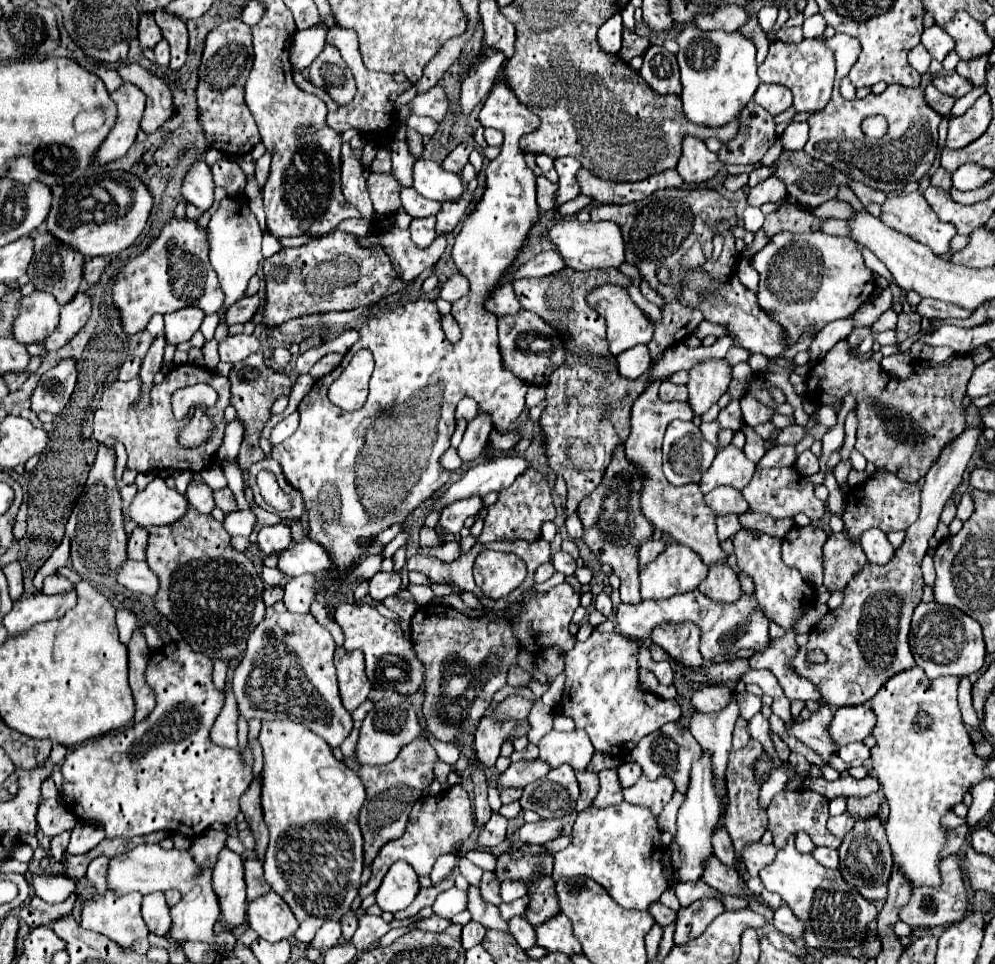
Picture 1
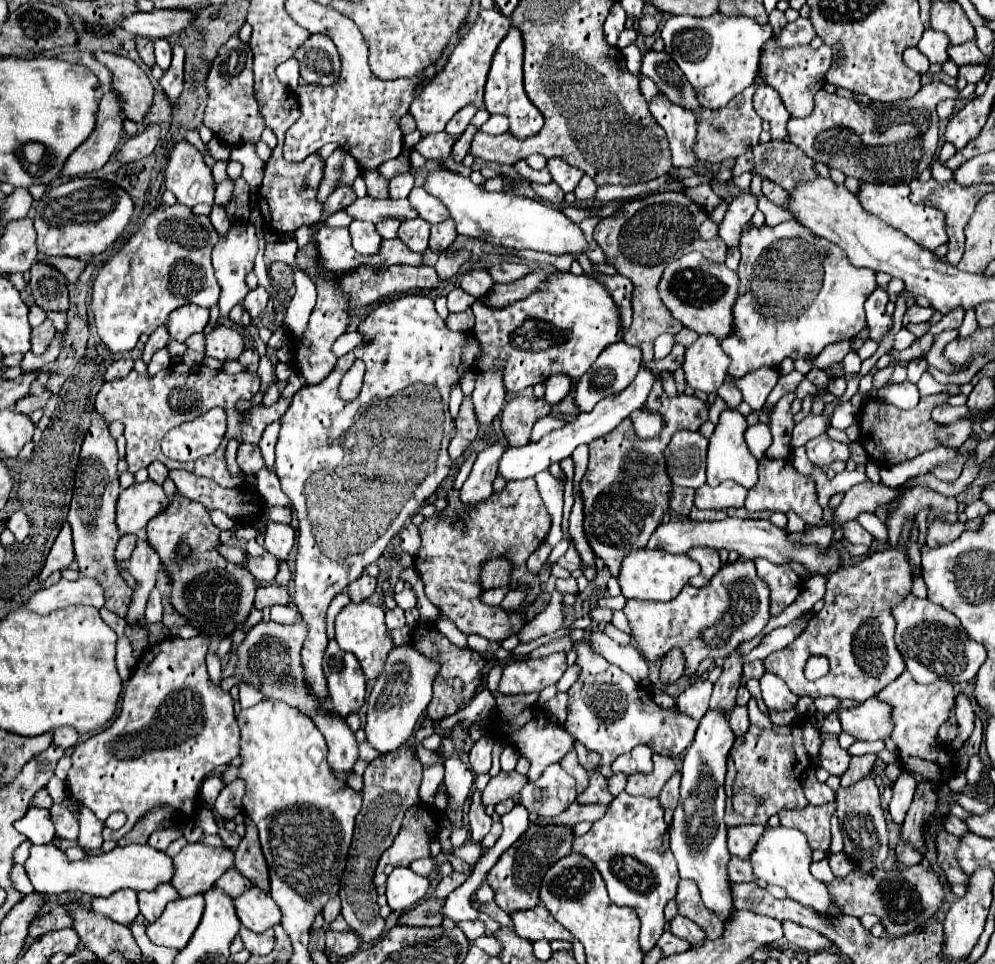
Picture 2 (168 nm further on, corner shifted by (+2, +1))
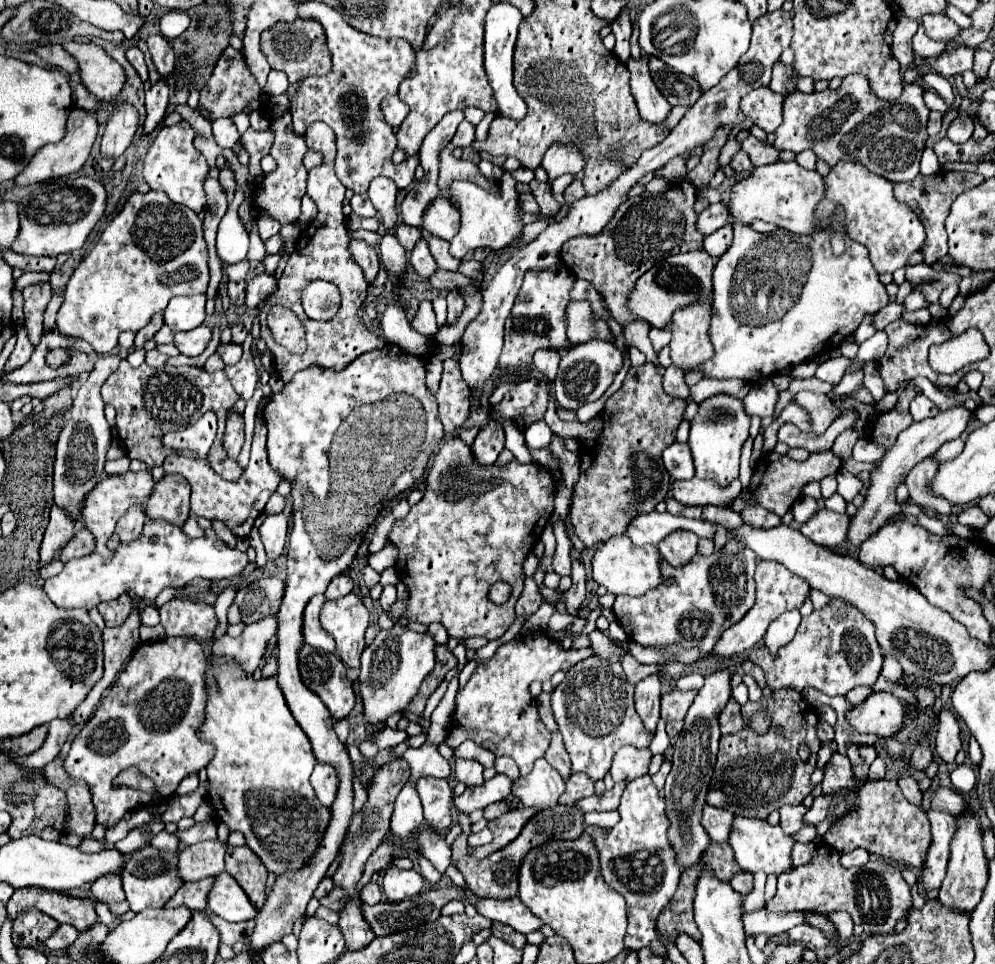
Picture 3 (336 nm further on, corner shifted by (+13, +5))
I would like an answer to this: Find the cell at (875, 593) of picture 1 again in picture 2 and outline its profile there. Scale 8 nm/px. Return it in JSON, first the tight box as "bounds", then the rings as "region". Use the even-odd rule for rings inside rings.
{"bounds":[764,544,912,702],"region":[[[908,544],[904,550],[890,546],[884,552],[874,552],[866,560],[852,564],[846,568],[846,572],[838,572],[838,576],[830,576],[826,584],[826,596],[824,596],[824,608],[812,616],[808,622],[808,628],[784,650],[772,652],[764,664],[766,670],[776,674],[786,682],[786,686],[798,696],[836,696],[836,698],[852,698],[856,702],[864,702],[872,696],[876,696],[882,688],[886,688],[892,680],[896,680],[904,672],[902,656],[898,656],[898,650],[894,648],[894,618],[890,616],[890,608],[902,600],[902,596],[910,594],[912,588],[912,570],[908,564]],[[810,656],[826,656],[830,662],[830,672],[818,680],[806,680],[804,666]]]}

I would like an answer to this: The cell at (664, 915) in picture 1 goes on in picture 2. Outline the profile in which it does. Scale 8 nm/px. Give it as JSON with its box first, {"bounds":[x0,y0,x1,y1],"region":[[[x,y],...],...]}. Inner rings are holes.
{"bounds":[670,916,704,948],"region":[[[676,916],[672,922],[670,922],[670,932],[682,940],[688,940],[692,944],[692,948],[696,946],[702,946],[704,942],[704,932],[702,928],[698,928],[692,920],[686,920],[684,916]]]}

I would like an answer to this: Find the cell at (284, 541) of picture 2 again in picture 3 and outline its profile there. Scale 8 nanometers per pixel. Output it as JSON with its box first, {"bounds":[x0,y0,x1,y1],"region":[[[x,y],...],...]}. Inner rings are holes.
{"bounds":[259,514,287,560],"region":[[[273,514],[267,516],[265,522],[259,528],[265,552],[269,560],[277,560],[283,554],[285,548],[285,536],[287,536],[287,516],[285,514]]]}

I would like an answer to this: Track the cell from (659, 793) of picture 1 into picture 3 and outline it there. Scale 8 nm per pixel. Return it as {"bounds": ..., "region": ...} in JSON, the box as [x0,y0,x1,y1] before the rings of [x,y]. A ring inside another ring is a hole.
{"bounds":[611,746,651,782],"region":[[[623,746],[611,766],[611,776],[613,782],[631,782],[643,774],[649,774],[649,764],[651,764],[651,750],[649,748],[635,748],[635,746]]]}

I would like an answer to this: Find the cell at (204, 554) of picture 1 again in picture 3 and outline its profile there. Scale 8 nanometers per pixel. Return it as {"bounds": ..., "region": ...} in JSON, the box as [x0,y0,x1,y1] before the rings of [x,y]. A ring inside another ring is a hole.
{"bounds":[145,474,189,526],"region":[[[165,474],[165,478],[155,484],[155,490],[147,500],[145,512],[147,512],[149,520],[167,520],[175,526],[183,526],[189,518],[189,484],[187,484],[187,480],[183,476]]]}

